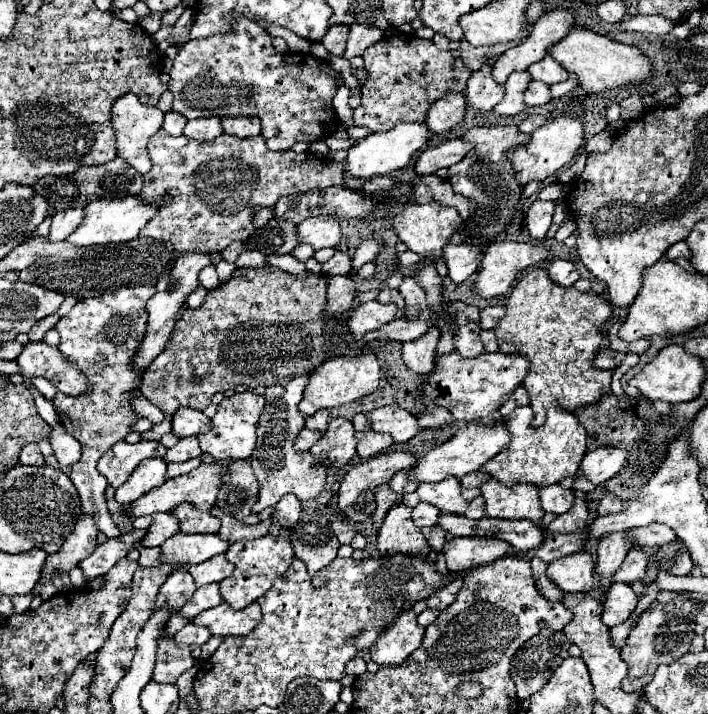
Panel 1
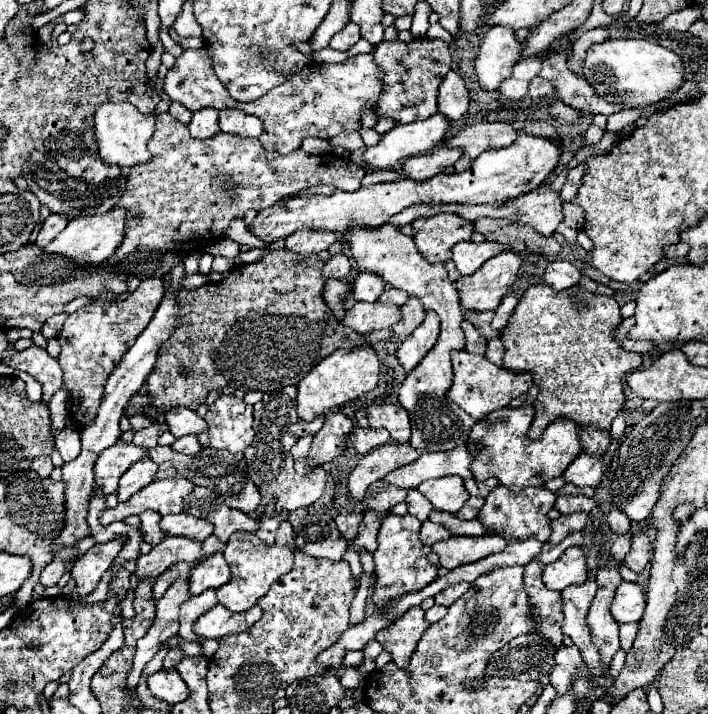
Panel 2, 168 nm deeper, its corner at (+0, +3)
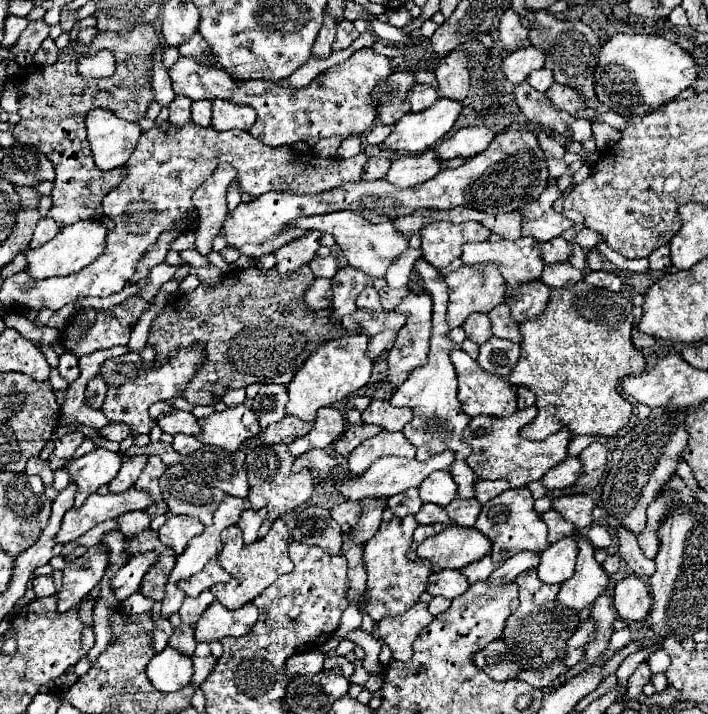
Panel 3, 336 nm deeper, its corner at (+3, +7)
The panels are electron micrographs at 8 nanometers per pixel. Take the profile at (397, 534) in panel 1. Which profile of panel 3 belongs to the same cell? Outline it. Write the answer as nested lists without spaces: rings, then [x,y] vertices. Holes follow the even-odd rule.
[[[414,516],[392,518],[390,522],[382,522],[374,538],[364,546],[362,560],[364,560],[366,574],[368,574],[364,612],[374,622],[380,622],[384,616],[404,614],[412,604],[418,602],[420,594],[426,590],[426,580],[432,574],[432,570],[428,566],[418,566],[406,558],[416,526],[418,524]]]

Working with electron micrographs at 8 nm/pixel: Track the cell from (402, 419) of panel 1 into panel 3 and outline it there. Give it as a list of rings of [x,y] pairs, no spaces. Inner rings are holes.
[[[372,400],[370,406],[362,412],[366,424],[376,424],[384,430],[402,430],[412,420],[410,408],[396,408],[386,400]]]

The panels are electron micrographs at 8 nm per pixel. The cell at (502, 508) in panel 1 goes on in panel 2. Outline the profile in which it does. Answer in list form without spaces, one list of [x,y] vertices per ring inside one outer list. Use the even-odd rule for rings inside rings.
[[[499,484],[487,494],[485,504],[479,512],[479,520],[507,540],[537,536],[541,542],[547,542],[551,530],[547,512],[553,508],[553,504],[555,504],[555,494],[549,492],[547,488],[525,488],[521,492],[511,492],[503,484]]]

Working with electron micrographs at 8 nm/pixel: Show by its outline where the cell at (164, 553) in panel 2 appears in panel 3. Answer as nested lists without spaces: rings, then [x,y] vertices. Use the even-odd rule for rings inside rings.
[[[154,552],[148,554],[140,554],[140,556],[132,556],[124,568],[120,568],[114,576],[112,576],[112,592],[116,592],[116,600],[124,602],[128,596],[132,596],[140,582],[142,576],[148,572],[148,568],[156,562]]]

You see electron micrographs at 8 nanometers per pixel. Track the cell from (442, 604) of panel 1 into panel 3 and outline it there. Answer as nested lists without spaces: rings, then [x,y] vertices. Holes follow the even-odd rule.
[[[440,570],[432,572],[426,582],[426,592],[432,596],[444,596],[448,600],[464,594],[468,590],[468,580],[458,570]]]

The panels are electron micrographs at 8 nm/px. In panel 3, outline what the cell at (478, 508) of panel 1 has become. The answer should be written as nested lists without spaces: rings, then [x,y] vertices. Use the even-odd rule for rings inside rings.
[[[454,498],[452,504],[448,504],[444,510],[448,518],[454,520],[458,526],[474,526],[480,514],[480,504],[476,502],[476,498],[470,498],[470,500]]]

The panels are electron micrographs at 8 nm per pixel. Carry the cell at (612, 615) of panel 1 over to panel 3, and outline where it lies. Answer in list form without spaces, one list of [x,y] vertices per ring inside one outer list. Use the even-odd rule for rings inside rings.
[[[628,576],[614,588],[614,608],[626,622],[644,620],[652,608],[652,594],[640,578]]]

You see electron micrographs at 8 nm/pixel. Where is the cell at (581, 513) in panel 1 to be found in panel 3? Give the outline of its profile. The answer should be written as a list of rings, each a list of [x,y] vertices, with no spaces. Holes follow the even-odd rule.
[[[548,510],[542,514],[542,520],[548,526],[548,542],[554,544],[566,536],[574,536],[574,526],[570,522],[566,522],[556,510]]]

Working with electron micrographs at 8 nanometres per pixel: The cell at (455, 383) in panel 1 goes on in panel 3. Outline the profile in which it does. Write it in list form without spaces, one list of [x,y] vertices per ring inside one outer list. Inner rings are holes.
[[[452,350],[450,358],[452,358],[452,364],[454,364],[456,374],[458,374],[458,398],[462,402],[462,410],[470,418],[474,418],[474,416],[504,418],[504,416],[510,416],[516,412],[516,392],[512,390],[510,382],[482,370],[478,366],[478,362],[472,360],[468,354],[464,354],[462,350]]]

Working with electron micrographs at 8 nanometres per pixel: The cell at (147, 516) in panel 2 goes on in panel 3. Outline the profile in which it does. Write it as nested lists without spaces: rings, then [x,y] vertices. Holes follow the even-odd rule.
[[[128,512],[120,516],[116,522],[118,522],[118,530],[124,532],[124,536],[132,538],[150,526],[150,516],[146,512]]]

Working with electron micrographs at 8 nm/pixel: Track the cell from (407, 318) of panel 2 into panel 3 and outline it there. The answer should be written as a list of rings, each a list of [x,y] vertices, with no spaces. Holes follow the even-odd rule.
[[[386,330],[386,332],[370,338],[370,342],[368,342],[368,358],[376,360],[394,338],[396,338],[396,330]]]

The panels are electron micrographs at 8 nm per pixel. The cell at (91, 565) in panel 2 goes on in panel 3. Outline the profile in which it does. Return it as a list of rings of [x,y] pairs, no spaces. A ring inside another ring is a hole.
[[[102,546],[88,548],[88,552],[64,568],[62,588],[58,590],[58,612],[76,608],[88,592],[102,580],[104,568],[108,568],[108,552]]]

